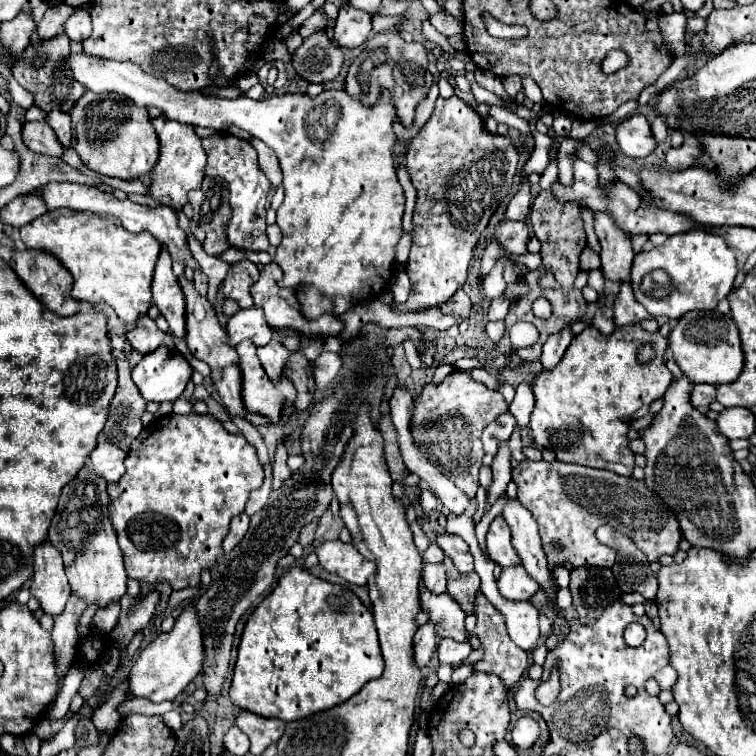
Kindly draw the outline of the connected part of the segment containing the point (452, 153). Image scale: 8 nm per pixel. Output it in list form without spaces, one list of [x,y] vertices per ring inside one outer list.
[[[452,95],[450,99],[436,101],[432,117],[410,143],[406,159],[412,185],[418,191],[418,201],[414,209],[412,249],[406,263],[412,289],[406,303],[393,302],[390,308],[393,311],[422,311],[448,301],[456,293],[456,289],[464,285],[468,263],[472,259],[472,249],[478,243],[482,231],[486,229],[492,213],[512,189],[518,165],[518,145],[510,137],[490,133],[484,127],[484,119],[466,101]]]

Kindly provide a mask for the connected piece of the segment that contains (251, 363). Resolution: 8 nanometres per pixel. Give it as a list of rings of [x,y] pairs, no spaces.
[[[252,341],[238,343],[236,351],[240,355],[240,367],[242,367],[244,407],[248,407],[248,411],[252,413],[266,415],[272,423],[278,423],[282,419],[284,407],[296,401],[294,385],[286,377],[272,381],[264,373],[260,361],[254,359],[256,345]]]

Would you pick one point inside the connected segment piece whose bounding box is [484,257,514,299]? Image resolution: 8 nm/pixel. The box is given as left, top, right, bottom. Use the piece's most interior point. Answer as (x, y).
(494, 285)

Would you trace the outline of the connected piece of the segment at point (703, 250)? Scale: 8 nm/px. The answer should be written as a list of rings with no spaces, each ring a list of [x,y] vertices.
[[[696,227],[686,233],[670,235],[668,241],[650,251],[634,257],[632,289],[634,297],[652,317],[668,317],[670,321],[682,319],[688,311],[712,311],[732,291],[738,273],[734,251],[722,237]]]

